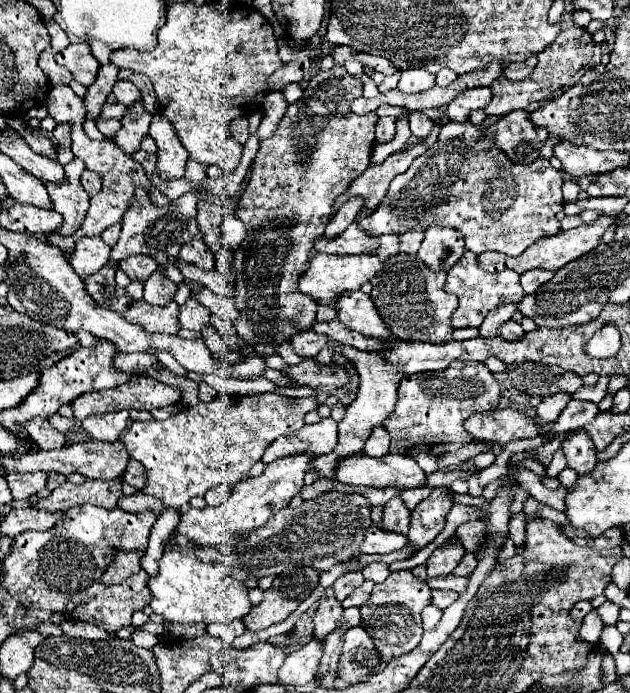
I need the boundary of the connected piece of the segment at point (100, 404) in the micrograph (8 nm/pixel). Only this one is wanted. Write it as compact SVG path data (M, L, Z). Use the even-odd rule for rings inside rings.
M134 377L124 385L118 385L114 389L104 389L104 391L92 391L92 393L84 393L78 399L72 401L72 411L74 411L74 419L82 421L88 415L100 415L100 413L108 413L108 411L130 411L130 409L144 409L144 411L152 411L158 407L168 407L172 403L180 401L180 391L174 387L168 387L152 377Z

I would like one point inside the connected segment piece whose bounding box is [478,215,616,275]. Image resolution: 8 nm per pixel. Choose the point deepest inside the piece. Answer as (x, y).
(554, 252)

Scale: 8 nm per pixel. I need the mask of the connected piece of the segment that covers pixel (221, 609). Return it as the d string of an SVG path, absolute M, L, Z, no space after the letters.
M178 535L178 547L164 551L160 571L148 581L152 591L152 609L170 623L230 623L242 619L252 609L248 587L232 577L228 559L210 547L196 547L186 537Z

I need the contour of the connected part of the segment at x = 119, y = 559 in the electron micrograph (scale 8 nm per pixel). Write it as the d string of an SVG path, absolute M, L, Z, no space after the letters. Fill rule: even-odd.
M136 549L136 551L118 551L112 559L112 563L108 565L106 573L102 575L102 583L104 585L118 585L124 583L124 579L138 575L140 567L140 559L144 557L144 549Z

